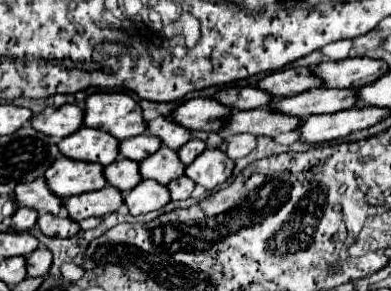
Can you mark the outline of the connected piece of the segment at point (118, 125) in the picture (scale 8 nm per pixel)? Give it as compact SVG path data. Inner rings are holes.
M92 93L86 97L84 125L102 129L118 141L146 133L140 105L128 93Z

